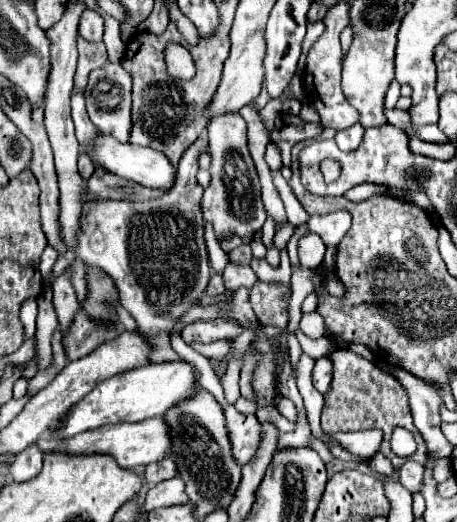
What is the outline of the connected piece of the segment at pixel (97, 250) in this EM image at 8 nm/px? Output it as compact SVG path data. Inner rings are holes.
M205 138L193 142L185 154L181 156L179 168L177 168L177 188L173 192L163 194L153 200L145 202L135 202L135 200L105 200L89 190L85 190L83 196L83 214L81 214L81 228L75 236L75 246L71 252L66 252L58 257L54 264L53 272L49 277L48 286L51 287L53 278L61 275L65 268L81 258L87 264L99 266L105 270L117 284L119 290L119 300L121 306L127 308L127 312L137 320L139 332L143 336L149 336L149 342L153 344L153 356L151 362L157 360L179 360L175 350L169 346L169 336L167 330L177 322L177 318L187 312L189 308L197 306L201 296L205 294L207 282L209 282L209 254L205 246L205 220L201 214L201 196L203 188L197 184L197 156L205 146Z

